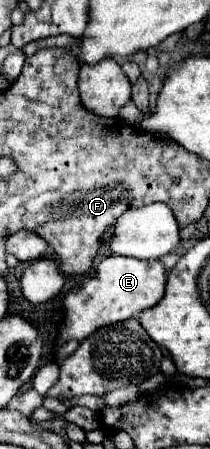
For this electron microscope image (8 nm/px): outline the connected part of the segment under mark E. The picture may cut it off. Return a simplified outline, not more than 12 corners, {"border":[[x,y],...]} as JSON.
{"border":[[105,257],[65,299],[63,341],[161,301],[159,261]]}

